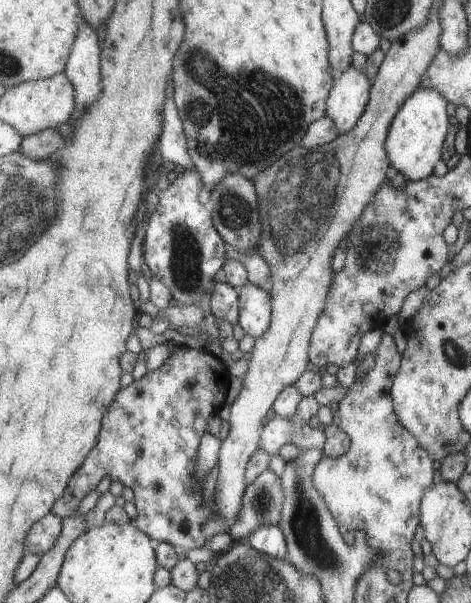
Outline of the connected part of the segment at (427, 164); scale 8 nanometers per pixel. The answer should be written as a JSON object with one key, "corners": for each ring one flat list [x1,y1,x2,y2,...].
{"corners":[[419,87,395,116,386,140,393,171,399,172,406,180,420,181,433,175,433,170,442,159,444,142,455,128,455,121,447,110,448,100,439,89]]}

